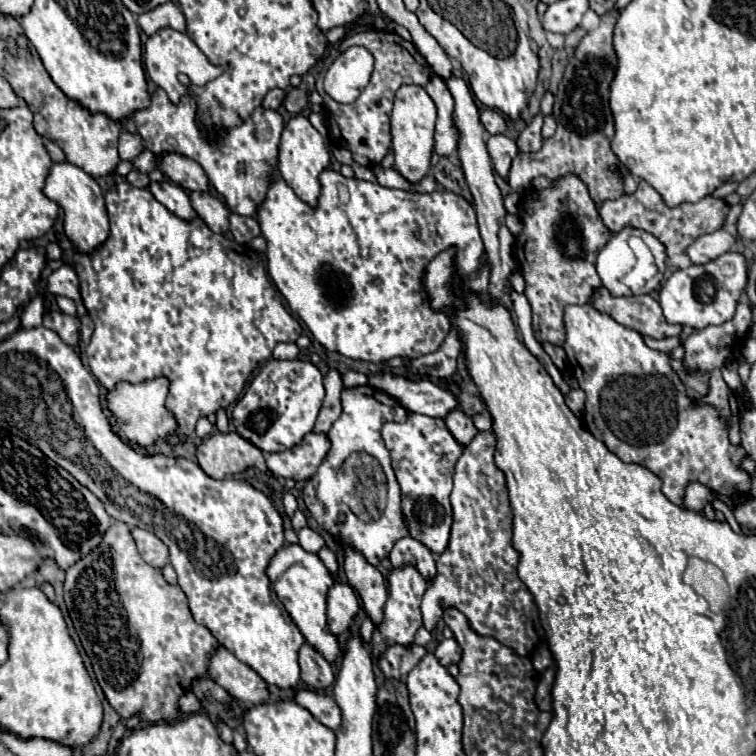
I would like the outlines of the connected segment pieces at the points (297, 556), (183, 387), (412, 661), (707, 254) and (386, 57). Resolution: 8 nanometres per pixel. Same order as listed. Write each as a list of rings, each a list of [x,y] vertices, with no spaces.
[[[286,543],[268,561],[266,575],[270,579],[272,591],[276,591],[278,599],[290,613],[292,621],[296,623],[296,627],[300,629],[304,639],[312,647],[316,647],[324,657],[328,657],[328,661],[332,663],[340,653],[340,645],[338,645],[338,639],[332,637],[332,633],[328,633],[328,629],[326,629],[324,593],[334,585],[334,581],[332,581],[332,575],[328,573],[328,569],[324,569],[324,563],[320,561],[320,557],[316,553],[306,553],[300,545]]]
[[[120,181],[120,183],[112,185],[106,191],[104,199],[106,199],[106,211],[108,211],[108,219],[110,219],[110,235],[108,235],[108,239],[98,249],[94,249],[92,253],[74,251],[74,269],[76,269],[78,277],[80,277],[80,293],[82,293],[86,309],[88,309],[88,315],[94,321],[94,335],[92,335],[92,341],[88,343],[88,347],[86,347],[86,359],[88,359],[92,375],[106,389],[112,389],[112,385],[116,385],[116,381],[140,383],[144,379],[166,375],[170,379],[170,393],[168,393],[168,399],[166,399],[166,409],[178,419],[178,431],[174,435],[170,435],[166,441],[176,445],[176,443],[180,443],[182,435],[184,437],[192,437],[194,435],[194,425],[196,425],[196,421],[200,417],[216,413],[218,409],[228,407],[230,403],[234,403],[240,397],[240,393],[242,393],[250,373],[256,369],[256,365],[260,365],[272,357],[272,349],[274,349],[274,345],[278,341],[294,343],[300,337],[302,327],[286,311],[286,307],[280,303],[282,297],[276,291],[276,287],[272,285],[272,281],[270,281],[270,277],[266,273],[264,261],[260,259],[260,255],[252,247],[240,245],[234,239],[228,239],[224,235],[212,233],[208,229],[208,225],[200,217],[196,217],[192,221],[180,219],[178,215],[170,213],[162,203],[158,203],[148,189],[136,189],[130,183],[126,183],[126,181]]]
[[[392,645],[378,657],[378,665],[384,677],[404,677],[422,657],[426,655],[424,647],[406,647],[406,645]]]
[[[718,229],[718,231],[714,231],[714,233],[708,233],[708,235],[698,237],[698,239],[686,249],[686,253],[690,255],[692,263],[700,265],[700,263],[704,263],[704,261],[712,261],[712,259],[724,255],[724,253],[734,245],[734,241],[736,241],[736,239],[734,239],[728,231]]]
[[[362,29],[356,31],[340,41],[340,51],[352,47],[352,45],[362,45],[366,47],[372,57],[374,57],[374,71],[370,77],[370,83],[364,87],[360,97],[350,103],[350,105],[340,105],[334,99],[326,95],[322,89],[322,79],[316,79],[316,91],[324,99],[324,113],[328,119],[328,135],[330,141],[336,147],[344,147],[352,153],[352,159],[360,165],[376,165],[384,159],[384,155],[390,149],[390,111],[392,111],[392,101],[396,95],[396,89],[404,83],[416,83],[416,85],[426,85],[432,77],[432,71],[428,69],[428,63],[424,57],[418,53],[418,49],[410,43],[404,41],[398,33],[394,31],[378,31],[378,29]]]

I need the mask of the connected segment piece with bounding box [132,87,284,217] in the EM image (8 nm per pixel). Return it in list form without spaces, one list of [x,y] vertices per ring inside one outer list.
[[[158,87],[150,95],[150,105],[134,111],[132,119],[146,149],[152,153],[178,151],[194,159],[206,171],[214,189],[224,197],[228,209],[252,217],[252,205],[264,197],[264,185],[268,185],[268,177],[276,171],[276,145],[280,143],[280,129],[284,129],[284,121],[276,111],[258,107],[240,127],[224,131],[214,141],[208,141],[206,131],[196,125],[196,101],[192,101],[192,95],[182,95],[178,103],[172,103],[164,89]]]

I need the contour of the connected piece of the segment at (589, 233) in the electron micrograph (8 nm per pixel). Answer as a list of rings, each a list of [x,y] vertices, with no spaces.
[[[564,175],[552,187],[530,191],[522,197],[522,233],[516,237],[514,255],[524,275],[524,295],[532,305],[532,327],[538,341],[564,343],[564,305],[584,305],[600,279],[594,263],[598,251],[608,243],[610,231],[600,221],[588,187],[576,175]]]

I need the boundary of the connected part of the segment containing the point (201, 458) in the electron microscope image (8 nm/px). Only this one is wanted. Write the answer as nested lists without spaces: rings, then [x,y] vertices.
[[[216,433],[196,451],[198,465],[214,479],[240,473],[248,467],[264,469],[264,453],[238,433]]]

